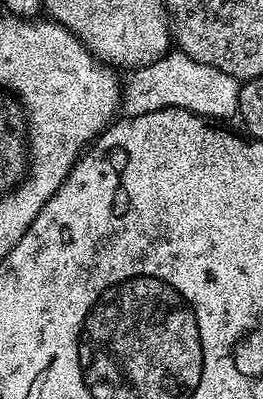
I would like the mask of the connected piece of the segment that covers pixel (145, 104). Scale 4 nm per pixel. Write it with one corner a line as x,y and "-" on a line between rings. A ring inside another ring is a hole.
168,52
153,64
132,69
130,74
131,79
128,82
126,79
121,90
121,106
128,118
145,116
165,108
177,108
207,120
207,104
231,106
236,111
239,109
240,83
237,79
225,76
225,72
217,68
209,68
209,64
197,64
197,60
187,54

